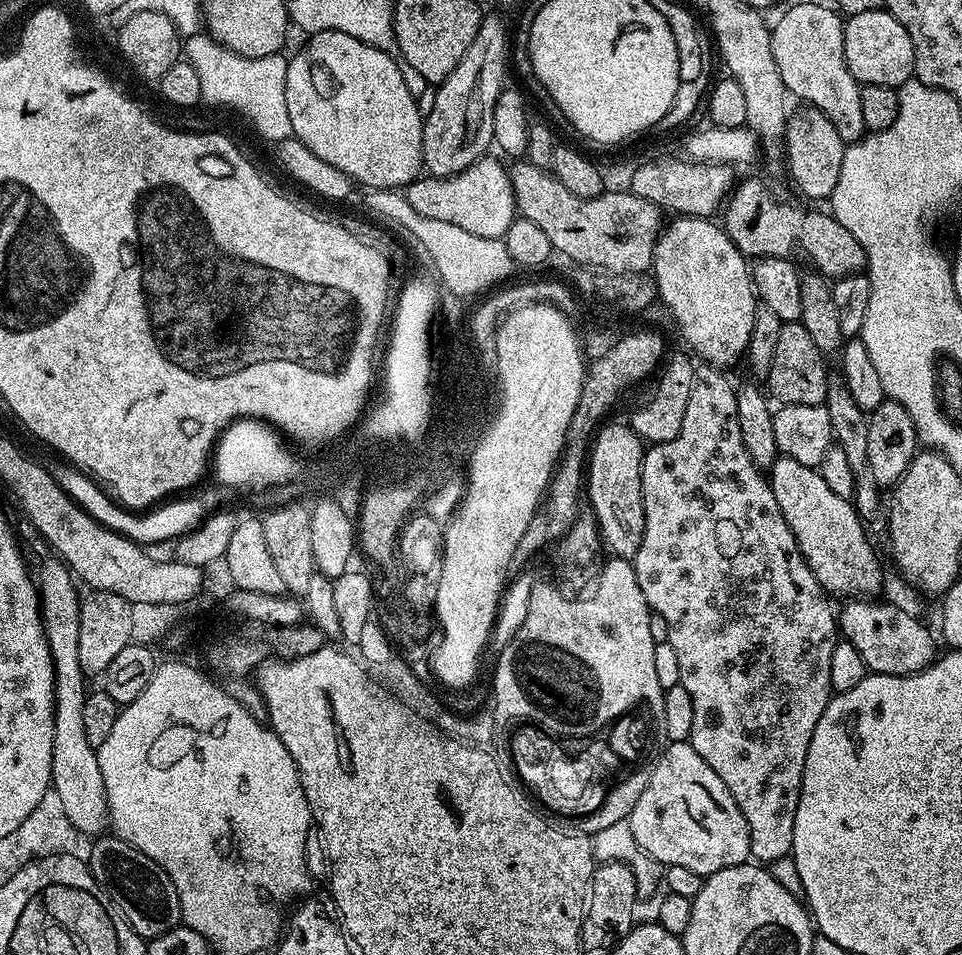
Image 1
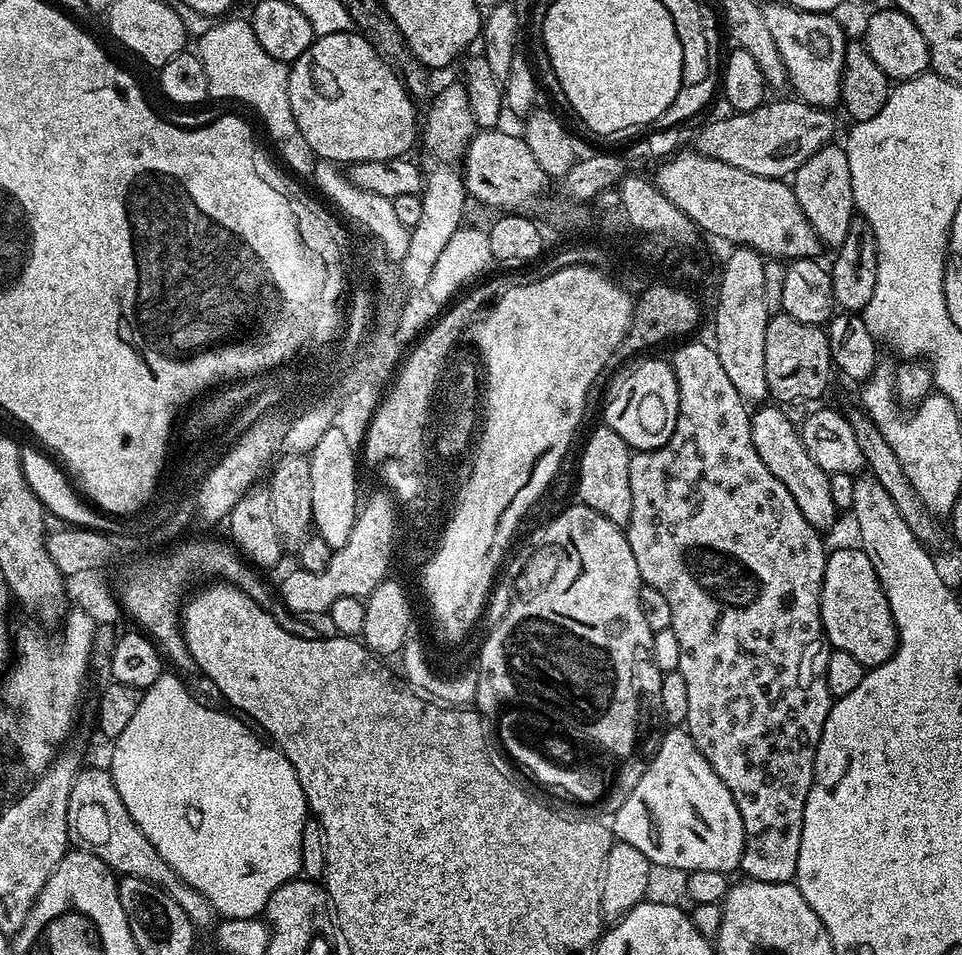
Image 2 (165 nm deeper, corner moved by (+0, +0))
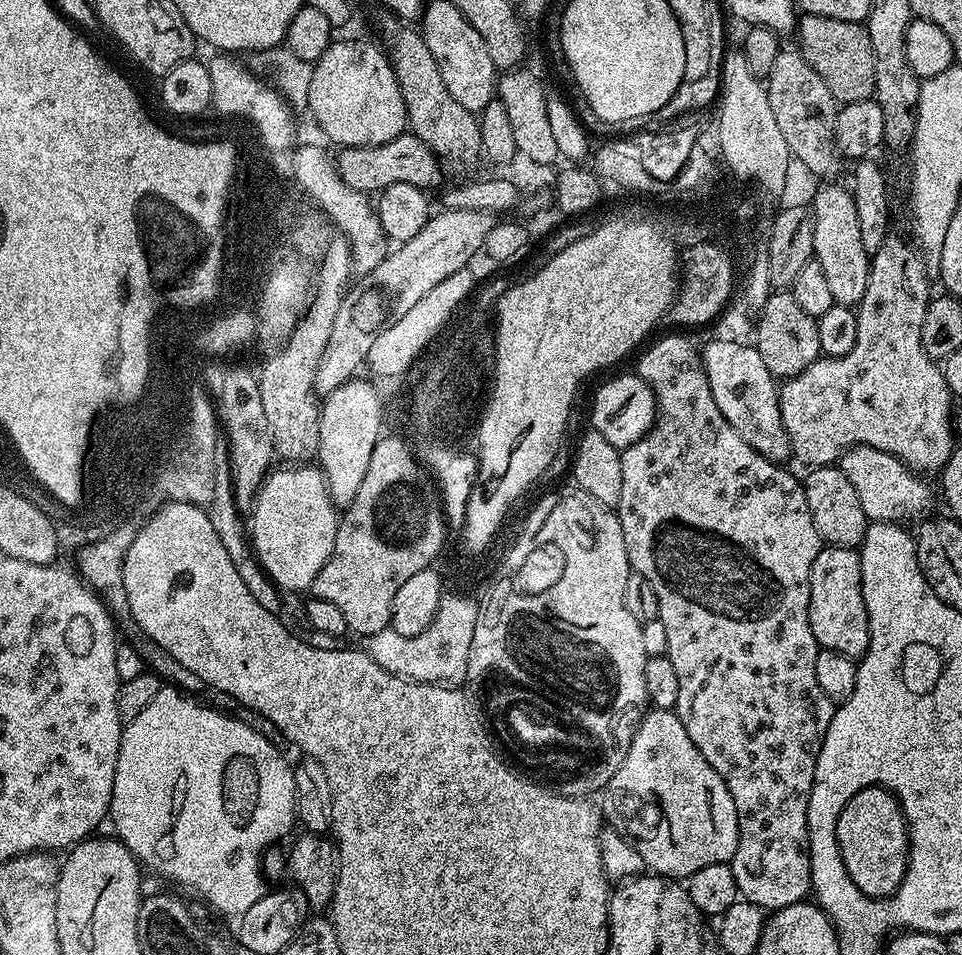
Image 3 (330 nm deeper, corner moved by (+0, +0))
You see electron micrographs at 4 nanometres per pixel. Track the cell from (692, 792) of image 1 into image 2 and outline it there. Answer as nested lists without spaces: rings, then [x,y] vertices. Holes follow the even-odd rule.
[[[668,730],[661,735],[660,745],[648,762],[648,768],[638,778],[638,786],[630,790],[630,798],[618,806],[610,820],[613,837],[621,844],[629,844],[642,850],[650,863],[678,867],[684,872],[694,870],[718,870],[725,874],[735,873],[740,867],[744,849],[744,827],[742,814],[734,806],[730,790],[714,774],[710,762],[702,758],[698,746],[684,730]]]

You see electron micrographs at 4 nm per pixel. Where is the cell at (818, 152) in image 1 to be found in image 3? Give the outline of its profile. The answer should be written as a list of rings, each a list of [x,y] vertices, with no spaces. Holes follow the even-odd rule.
[[[824,182],[819,185],[810,205],[813,222],[813,257],[822,266],[830,294],[834,294],[836,303],[849,306],[859,305],[866,294],[866,282],[870,267],[870,255],[866,246],[862,246],[862,233],[858,227],[858,210],[854,198],[847,187],[840,182]]]

